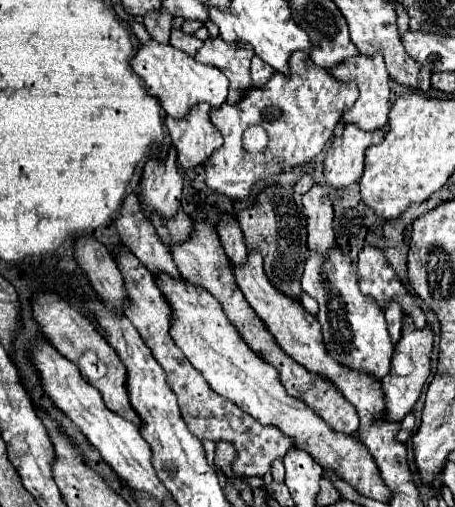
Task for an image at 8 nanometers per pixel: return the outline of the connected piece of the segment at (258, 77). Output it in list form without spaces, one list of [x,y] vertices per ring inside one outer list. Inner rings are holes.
[[[258,56],[252,58],[252,68],[250,68],[250,70],[252,70],[252,86],[254,86],[254,88],[264,86],[264,84],[270,80],[270,76],[274,74],[272,66],[264,64]]]

